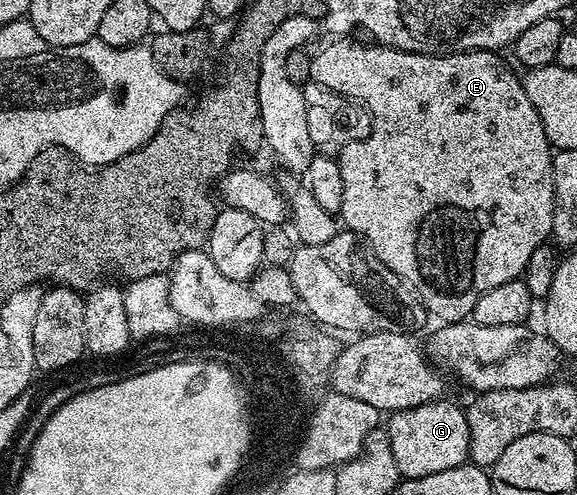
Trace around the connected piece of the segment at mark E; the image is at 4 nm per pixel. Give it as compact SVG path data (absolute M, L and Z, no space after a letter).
M335 39L332 45L327 45L315 58L311 61L311 75L310 80L321 87L328 88L329 91L341 93L347 98L351 98L363 107L369 114L370 130L366 136L362 136L356 140L349 142L347 146L339 153L337 160L341 167L341 180L345 183L345 200L341 203L341 221L343 220L348 230L353 233L362 235L371 250L381 259L381 263L385 263L395 272L398 277L402 277L408 285L418 287L420 290L432 289L435 293L463 293L470 287L474 281L479 281L478 288L480 290L492 289L506 281L518 281L523 276L523 272L527 269L529 263L529 255L533 255L535 248L544 244L548 240L551 228L553 227L553 207L555 206L555 185L551 181L551 155L553 146L547 142L545 129L541 123L541 119L537 115L537 111L533 107L533 103L529 103L529 95L525 95L523 90L523 82L515 73L502 61L498 52L489 49L474 49L468 53L410 53L409 51L401 51L395 49L392 45L381 45L378 43L367 43L371 45L362 45L359 41L351 41L355 39Z

